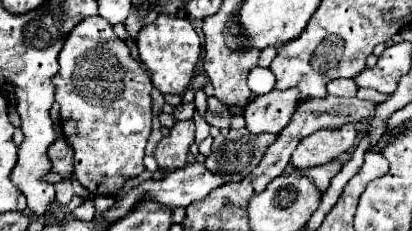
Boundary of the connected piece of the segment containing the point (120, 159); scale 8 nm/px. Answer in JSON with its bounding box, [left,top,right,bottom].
[53,17,151,195]

